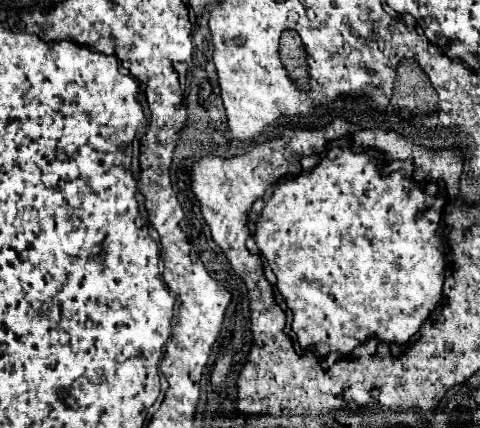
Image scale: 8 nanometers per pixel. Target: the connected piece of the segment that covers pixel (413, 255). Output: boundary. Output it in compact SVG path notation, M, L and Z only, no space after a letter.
M330 149L328 155L322 159L318 167L312 171L304 171L296 175L292 181L276 185L272 197L268 199L262 217L256 225L256 245L260 249L260 255L264 261L268 261L270 269L276 273L276 289L284 295L288 309L294 313L292 331L298 335L298 343L302 349L310 347L328 347L330 351L340 349L342 353L350 353L356 345L360 345L366 337L378 335L384 343L396 341L406 343L420 325L428 319L430 311L442 301L442 283L444 283L444 253L442 253L442 241L440 241L440 215L442 215L444 199L440 195L428 193L418 183L408 183L404 179L404 173L394 171L390 175L384 175L384 169L378 167L374 157L368 157L366 153L354 153L350 149Z

